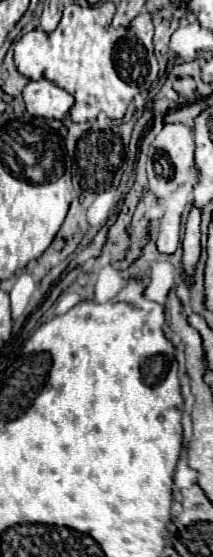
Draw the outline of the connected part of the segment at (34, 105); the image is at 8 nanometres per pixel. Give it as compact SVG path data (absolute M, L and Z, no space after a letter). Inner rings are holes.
M47 78L29 80L27 86L23 88L23 100L31 116L57 120L67 116L73 106L73 96Z

